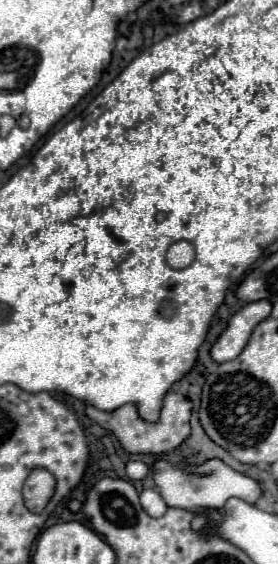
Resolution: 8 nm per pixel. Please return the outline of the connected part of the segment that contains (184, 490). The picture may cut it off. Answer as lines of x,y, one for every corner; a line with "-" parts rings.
159,459
155,463
153,479
155,479
155,485
157,485
161,497
165,499
165,503
169,507
179,507
185,511
195,511
195,509
199,511
205,507
217,509
217,507
223,507
229,497
241,497
247,503
255,503
261,495
257,481
233,471
229,465
225,465
219,459
211,459
211,461
203,463
201,467
181,467
181,469
165,459

